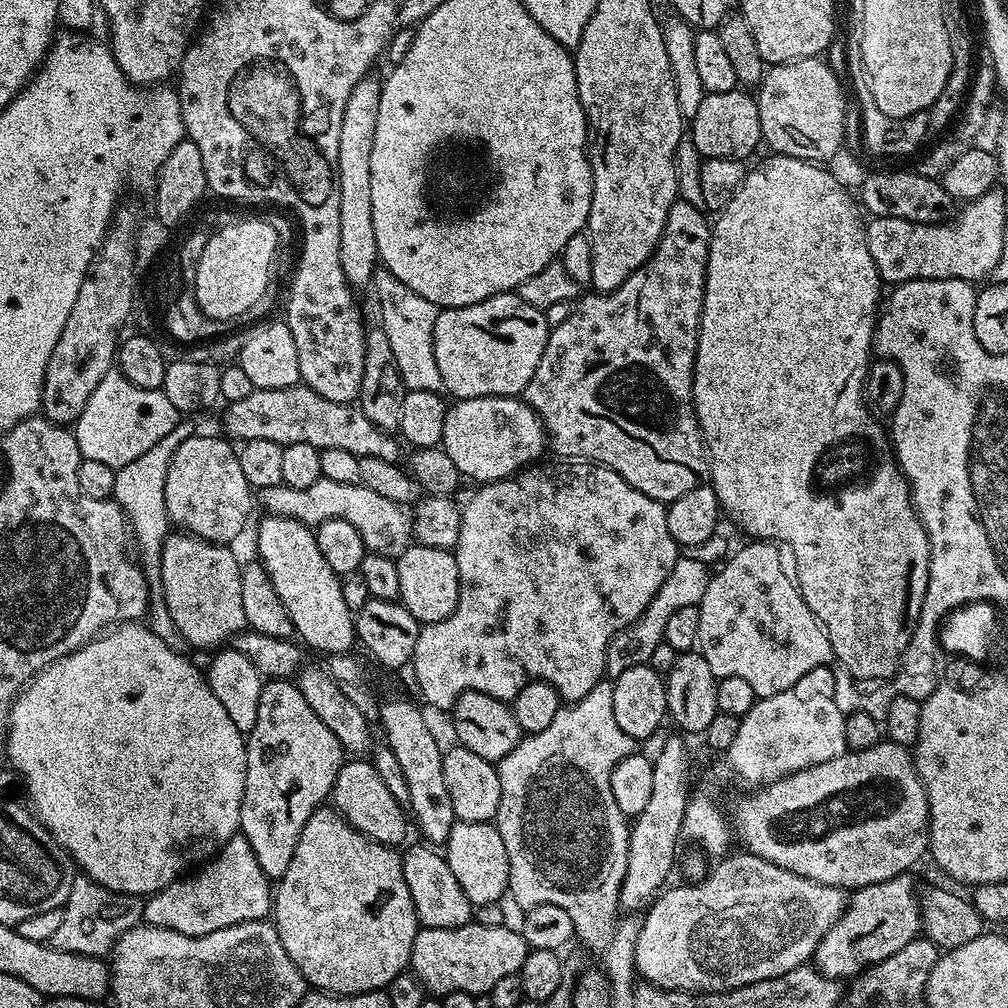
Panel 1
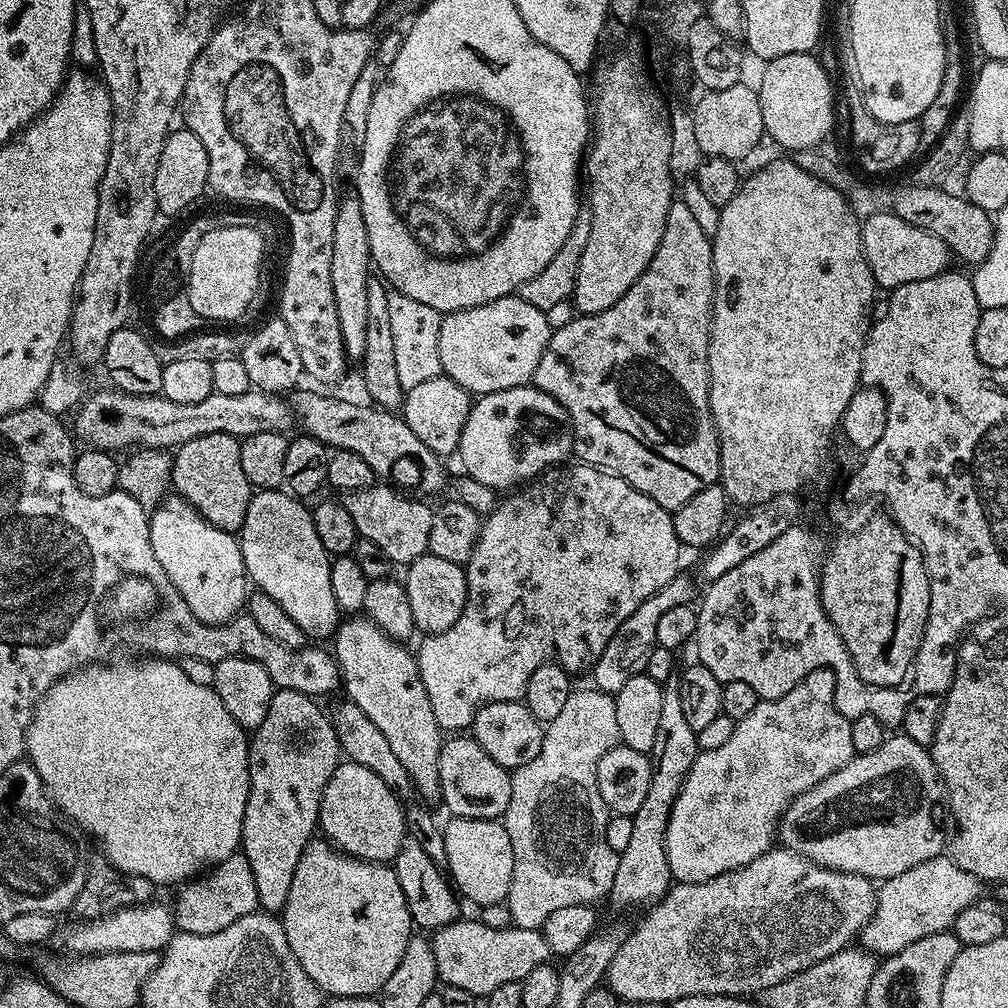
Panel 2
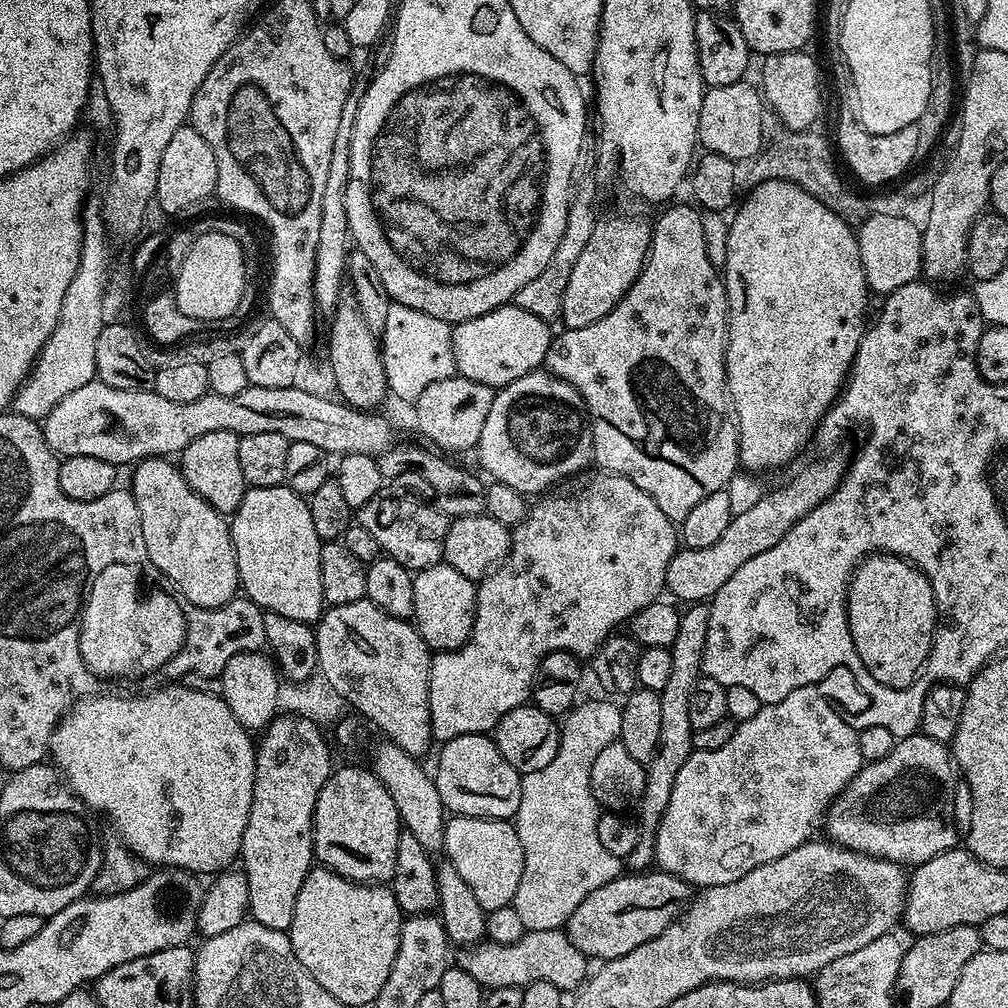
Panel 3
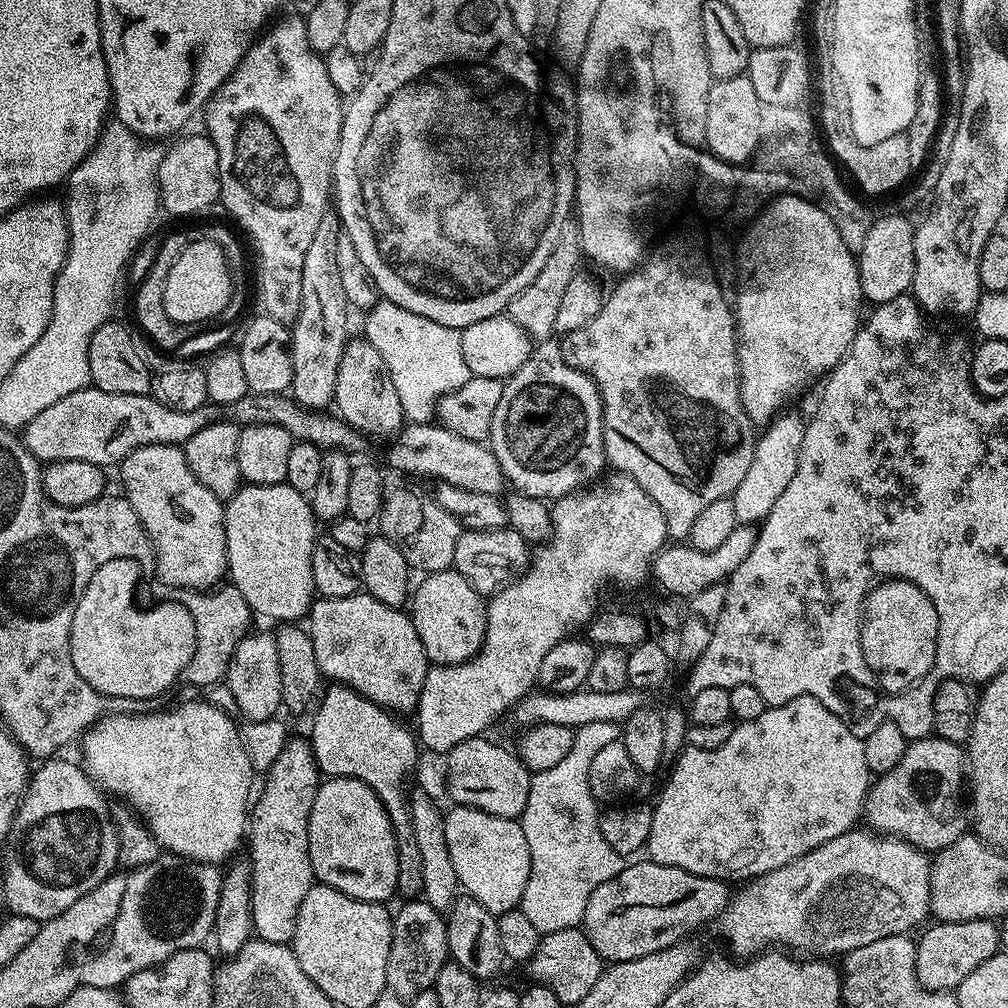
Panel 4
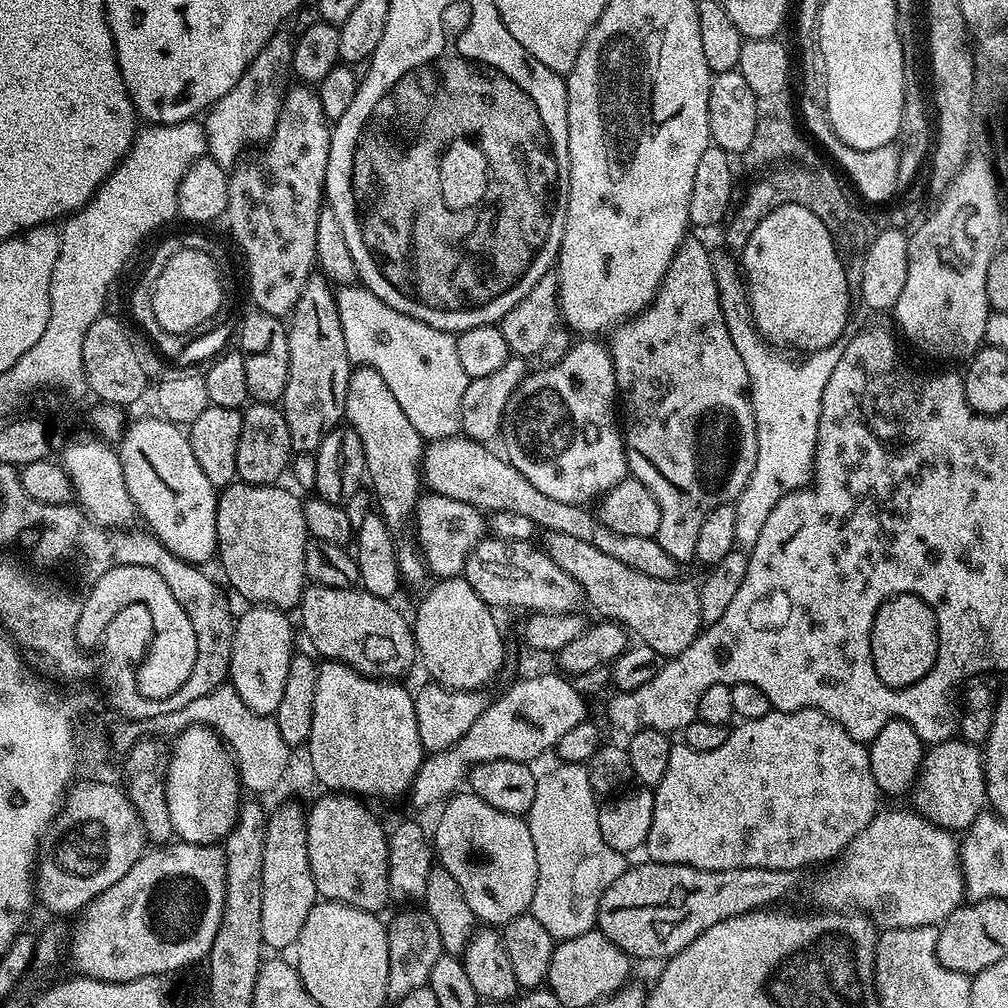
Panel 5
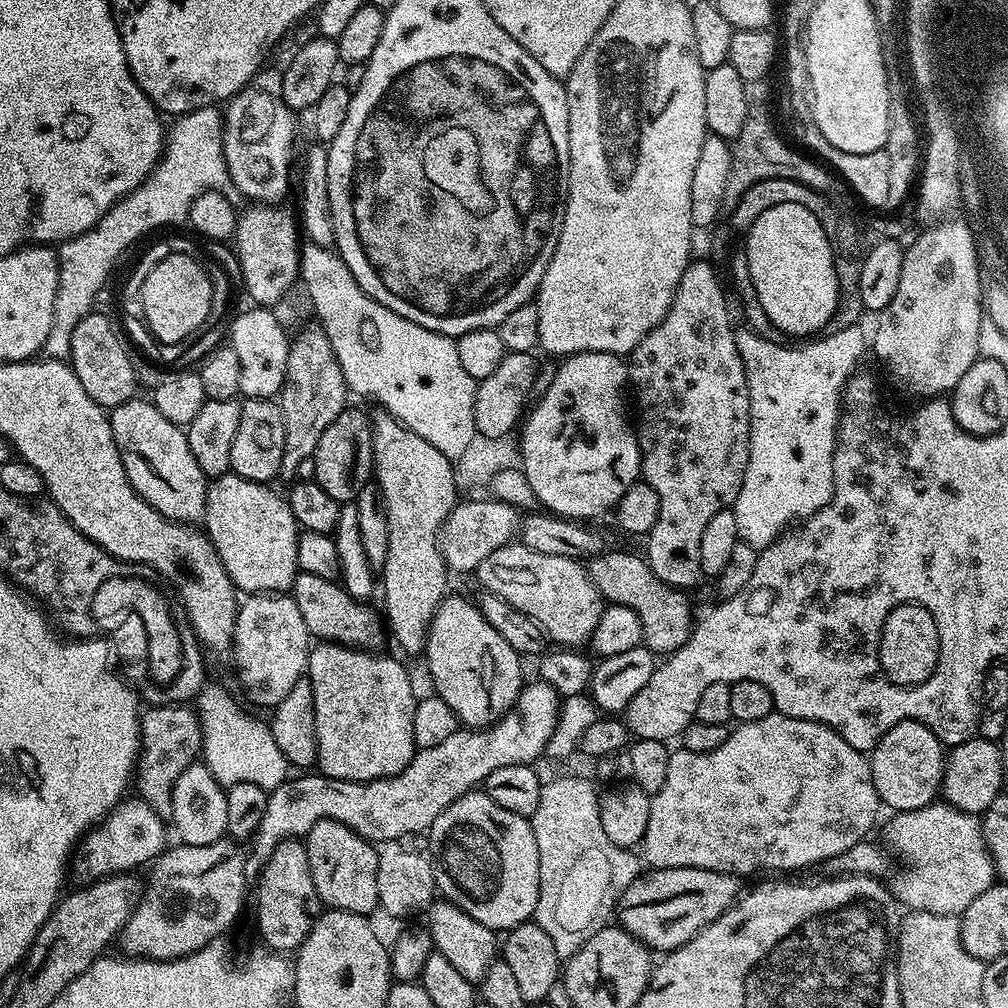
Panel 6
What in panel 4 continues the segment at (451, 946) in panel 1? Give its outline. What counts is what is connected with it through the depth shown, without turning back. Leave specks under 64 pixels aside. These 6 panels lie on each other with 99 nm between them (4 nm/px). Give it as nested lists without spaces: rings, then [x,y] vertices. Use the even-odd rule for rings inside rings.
[[[580,926],[543,933],[538,950],[534,950],[531,960],[526,964],[526,969],[528,968],[529,974],[533,976],[531,979],[543,988],[554,990],[554,994],[558,994],[561,1005],[564,1006],[582,1002],[582,998],[590,994],[594,982],[598,982],[605,967],[605,961],[601,960],[598,950],[590,946],[590,938]]]

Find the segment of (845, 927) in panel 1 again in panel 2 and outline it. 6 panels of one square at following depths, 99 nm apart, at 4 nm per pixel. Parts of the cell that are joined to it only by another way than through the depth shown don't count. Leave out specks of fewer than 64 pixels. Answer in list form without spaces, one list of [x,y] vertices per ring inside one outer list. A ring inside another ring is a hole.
[[[948,854],[910,866],[906,874],[898,874],[879,885],[876,909],[870,922],[861,930],[859,943],[867,951],[883,958],[910,946],[910,942],[918,942],[918,938],[947,932],[955,925],[958,914],[981,899],[980,888],[982,881],[962,870]]]

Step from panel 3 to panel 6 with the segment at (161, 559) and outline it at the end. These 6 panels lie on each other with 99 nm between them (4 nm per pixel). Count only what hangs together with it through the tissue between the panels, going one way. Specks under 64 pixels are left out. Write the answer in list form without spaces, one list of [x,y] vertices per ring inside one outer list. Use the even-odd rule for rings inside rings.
[[[133,398],[111,409],[112,433],[126,470],[130,486],[158,514],[177,524],[199,525],[204,519],[206,494],[210,483],[202,466],[190,450],[187,431],[181,425],[170,422],[153,406],[151,399]]]

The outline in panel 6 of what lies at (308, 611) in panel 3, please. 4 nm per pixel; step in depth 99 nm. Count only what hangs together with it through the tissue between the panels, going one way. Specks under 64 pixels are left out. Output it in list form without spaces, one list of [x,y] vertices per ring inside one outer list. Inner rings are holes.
[[[225,474],[209,483],[206,494],[203,531],[208,533],[218,550],[218,558],[222,558],[222,566],[226,566],[232,585],[244,594],[284,594],[296,581],[300,532],[287,499],[270,489],[268,484],[256,484],[235,474]]]

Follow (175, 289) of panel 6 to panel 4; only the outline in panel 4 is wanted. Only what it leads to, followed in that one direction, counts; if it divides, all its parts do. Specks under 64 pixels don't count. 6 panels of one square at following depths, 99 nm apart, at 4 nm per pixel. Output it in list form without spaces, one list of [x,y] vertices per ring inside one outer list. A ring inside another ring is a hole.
[[[196,238],[196,241],[185,243],[184,249],[178,254],[178,262],[167,275],[165,288],[165,310],[170,319],[176,323],[207,325],[207,320],[223,317],[224,308],[230,302],[232,294],[231,274],[227,268],[227,255],[214,240]]]

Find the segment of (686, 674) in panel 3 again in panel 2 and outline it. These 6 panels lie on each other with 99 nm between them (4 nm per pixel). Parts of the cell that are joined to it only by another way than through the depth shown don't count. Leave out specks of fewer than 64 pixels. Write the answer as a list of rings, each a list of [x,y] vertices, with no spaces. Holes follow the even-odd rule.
[[[669,682],[664,685],[662,715],[658,718],[658,735],[654,737],[654,746],[650,753],[650,790],[641,808],[631,816],[634,827],[630,843],[626,845],[626,850],[618,854],[620,861],[618,870],[614,873],[614,886],[610,893],[610,900],[618,907],[643,909],[661,900],[672,887],[672,871],[666,858],[666,830],[670,822],[670,810],[674,810],[674,802],[682,790],[682,782],[686,774],[690,774],[690,766],[694,766],[696,755],[700,751],[696,744],[696,731],[690,726],[690,722],[686,722],[686,714],[682,711],[680,685]]]

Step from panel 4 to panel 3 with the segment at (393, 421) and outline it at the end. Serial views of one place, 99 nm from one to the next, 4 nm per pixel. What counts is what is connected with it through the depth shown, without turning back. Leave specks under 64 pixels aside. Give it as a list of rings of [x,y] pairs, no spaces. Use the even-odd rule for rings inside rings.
[[[351,294],[341,295],[336,308],[330,313],[330,319],[332,326],[328,330],[326,363],[334,370],[339,399],[349,408],[379,409],[385,403],[389,391],[377,333],[366,326],[366,318],[362,318],[362,310]]]

